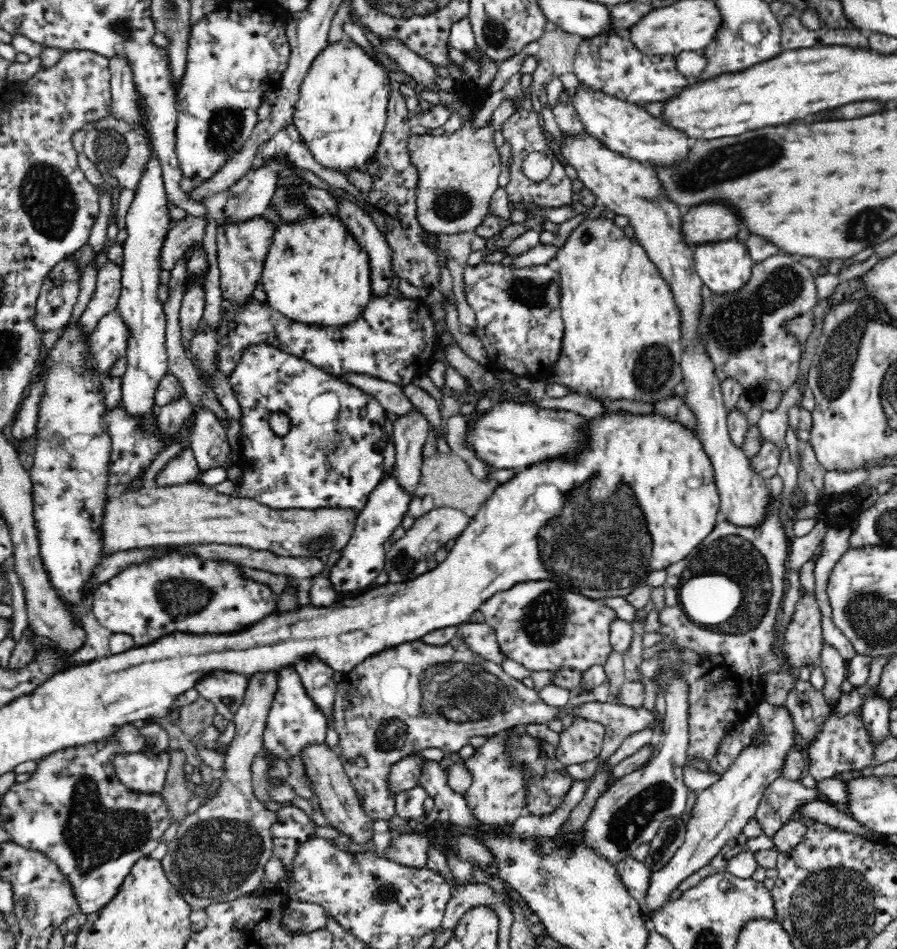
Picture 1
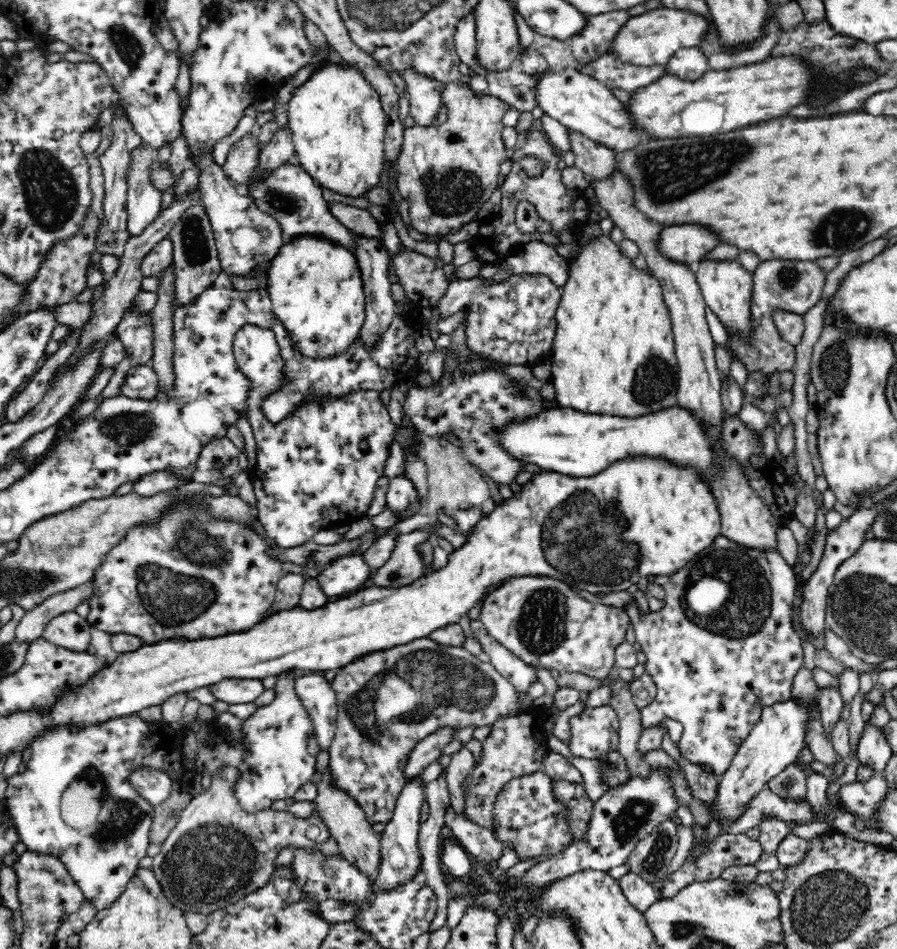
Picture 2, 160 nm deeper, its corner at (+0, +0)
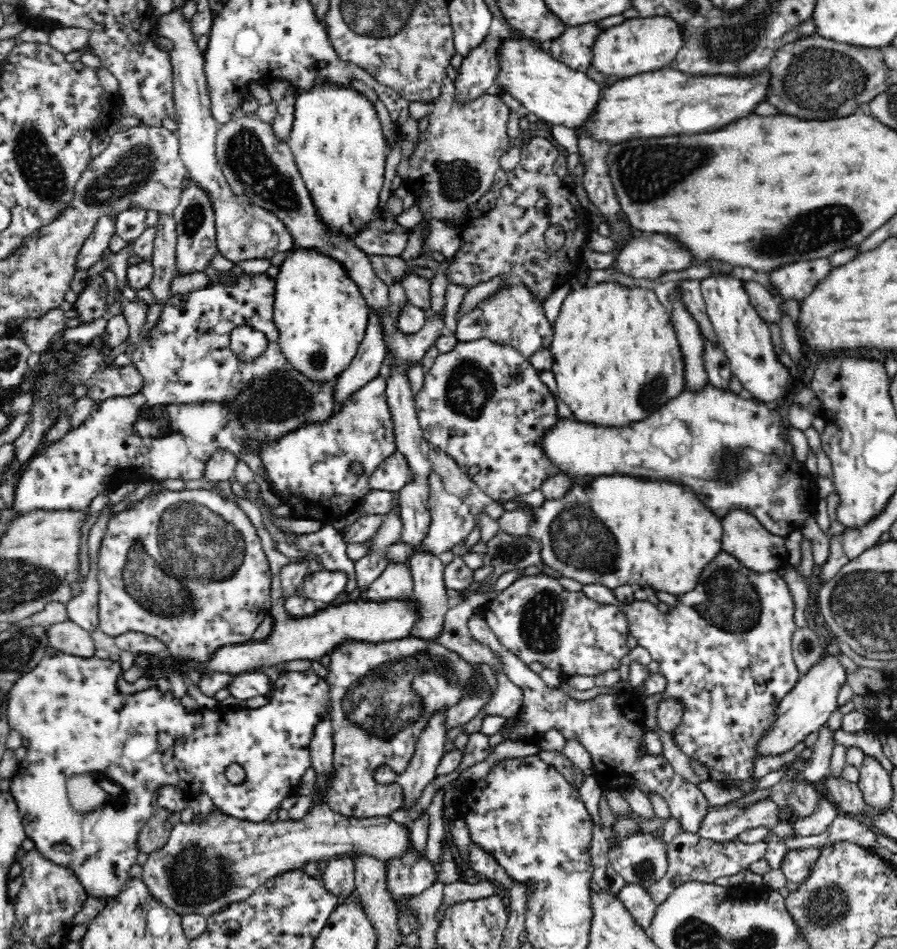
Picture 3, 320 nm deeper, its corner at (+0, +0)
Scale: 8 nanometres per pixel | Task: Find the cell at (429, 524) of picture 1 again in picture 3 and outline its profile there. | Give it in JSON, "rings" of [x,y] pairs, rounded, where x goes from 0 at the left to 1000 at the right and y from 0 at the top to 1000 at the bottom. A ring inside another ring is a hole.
{"rings":[[[435,593],[412,615],[405,629],[421,635],[438,632],[453,633],[459,630],[460,617],[457,597],[453,593]]]}

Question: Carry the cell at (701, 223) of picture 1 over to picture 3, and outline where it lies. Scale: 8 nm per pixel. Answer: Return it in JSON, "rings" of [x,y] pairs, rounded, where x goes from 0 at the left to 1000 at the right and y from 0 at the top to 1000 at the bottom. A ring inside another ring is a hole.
{"rings":[[[736,247],[707,248],[701,256],[698,256],[682,276],[680,282],[691,287],[692,291],[705,294],[722,294],[730,296],[744,287],[756,287],[766,283],[771,274],[771,267],[767,262],[760,262],[754,255]]]}

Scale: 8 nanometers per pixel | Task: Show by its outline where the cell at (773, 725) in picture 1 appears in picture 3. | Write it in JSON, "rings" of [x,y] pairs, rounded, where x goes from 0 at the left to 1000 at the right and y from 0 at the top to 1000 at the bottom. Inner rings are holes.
{"rings":[[[919,689],[912,699],[894,711],[884,727],[876,731],[867,744],[867,759],[863,761],[860,769],[849,773],[848,783],[844,786],[846,797],[867,797],[885,788],[890,782],[894,782],[901,773],[914,770],[916,765],[929,754],[935,746],[932,737],[941,722],[943,722],[944,709],[942,702],[935,698],[934,691]]]}

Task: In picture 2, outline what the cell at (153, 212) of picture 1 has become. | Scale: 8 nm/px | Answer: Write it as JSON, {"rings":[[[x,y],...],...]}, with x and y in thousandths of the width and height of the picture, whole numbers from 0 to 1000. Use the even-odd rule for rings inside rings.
{"rings":[[[145,325],[129,345],[130,353],[138,367],[148,375],[148,384],[166,384],[169,377],[169,349],[167,333],[145,329]]]}

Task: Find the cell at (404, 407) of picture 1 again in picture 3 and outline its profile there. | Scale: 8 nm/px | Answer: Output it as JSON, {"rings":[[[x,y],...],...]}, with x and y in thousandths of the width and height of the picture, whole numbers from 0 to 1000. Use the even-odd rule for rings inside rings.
{"rings":[[[545,356],[511,359],[502,371],[489,373],[472,395],[473,405],[463,417],[463,429],[473,463],[499,477],[513,495],[550,527],[563,529],[603,516],[608,506],[629,498],[606,476],[608,457],[627,442],[620,431],[620,417],[602,399],[602,392],[575,367]]]}

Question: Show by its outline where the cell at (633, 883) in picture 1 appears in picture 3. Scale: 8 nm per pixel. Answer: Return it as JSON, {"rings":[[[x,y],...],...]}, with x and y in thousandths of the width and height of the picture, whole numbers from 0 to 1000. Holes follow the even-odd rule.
{"rings":[[[698,932],[691,938],[689,946],[708,972],[720,982],[725,982],[728,967],[732,958],[725,941],[711,932]]]}

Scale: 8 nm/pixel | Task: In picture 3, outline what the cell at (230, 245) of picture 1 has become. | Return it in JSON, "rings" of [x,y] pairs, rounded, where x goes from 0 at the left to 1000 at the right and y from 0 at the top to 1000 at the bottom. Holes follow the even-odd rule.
{"rings":[[[200,12],[175,18],[175,36],[193,42],[193,51],[187,55],[193,70],[192,102],[194,102],[194,124],[200,143],[200,165],[207,175],[210,188],[223,194],[223,198],[234,203],[239,214],[240,251],[242,261],[250,272],[259,276],[283,272],[302,272],[309,266],[319,266],[329,259],[328,250],[317,234],[301,222],[281,214],[274,205],[263,205],[251,191],[240,164],[242,126],[235,117],[235,103],[227,74],[227,60],[221,53],[212,33],[212,24],[206,23]]]}

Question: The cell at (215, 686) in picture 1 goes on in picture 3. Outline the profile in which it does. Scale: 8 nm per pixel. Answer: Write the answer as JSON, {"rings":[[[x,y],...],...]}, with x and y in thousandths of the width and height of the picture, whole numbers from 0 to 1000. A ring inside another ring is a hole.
{"rings":[[[292,707],[271,709],[259,713],[254,727],[259,734],[268,738],[276,738],[283,734],[298,734],[299,738],[305,733],[308,723],[303,717]]]}

